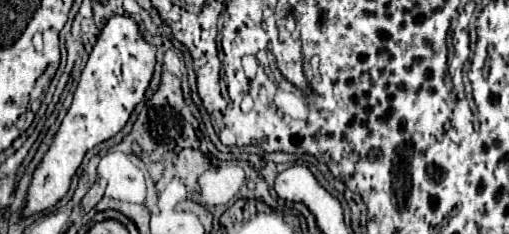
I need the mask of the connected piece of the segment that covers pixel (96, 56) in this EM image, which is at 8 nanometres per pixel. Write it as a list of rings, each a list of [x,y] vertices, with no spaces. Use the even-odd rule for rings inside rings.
[[[111,16],[89,54],[73,94],[71,108],[67,110],[49,150],[33,172],[27,190],[27,202],[21,214],[23,218],[49,210],[67,196],[83,156],[103,140],[109,140],[121,132],[135,106],[145,100],[145,92],[153,80],[155,64],[157,48],[143,38],[137,22],[131,16]]]

